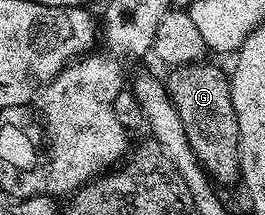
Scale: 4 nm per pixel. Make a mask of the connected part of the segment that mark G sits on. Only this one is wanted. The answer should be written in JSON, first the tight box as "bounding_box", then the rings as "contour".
{"bounding_box":[164,61,242,184],"contour":[[[200,61],[174,66],[168,73],[169,79],[164,85],[169,90],[171,101],[175,105],[175,113],[179,113],[179,121],[183,121],[183,133],[187,133],[187,141],[195,153],[197,162],[205,168],[205,174],[214,184],[233,183],[242,178],[241,173],[241,138],[239,137],[239,121],[235,113],[235,105],[231,101],[230,76],[225,75],[213,63]]]}

